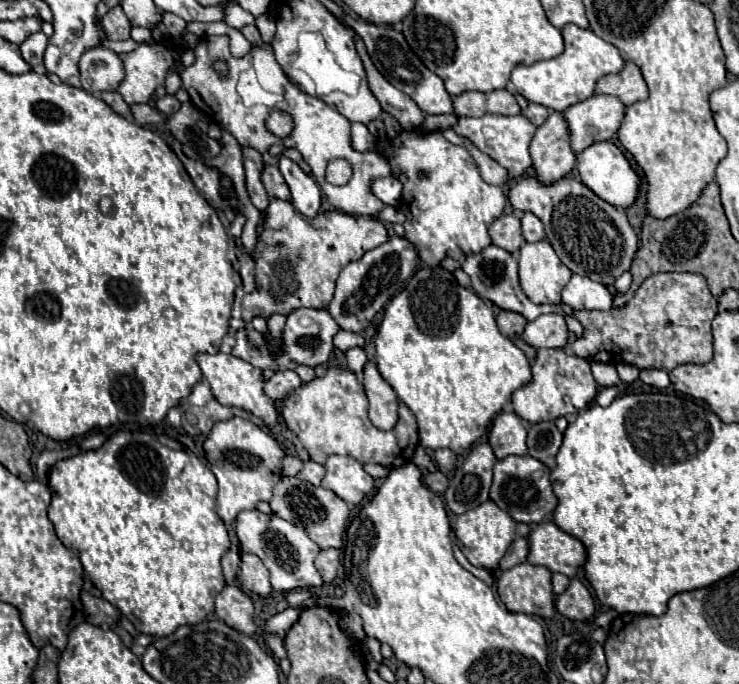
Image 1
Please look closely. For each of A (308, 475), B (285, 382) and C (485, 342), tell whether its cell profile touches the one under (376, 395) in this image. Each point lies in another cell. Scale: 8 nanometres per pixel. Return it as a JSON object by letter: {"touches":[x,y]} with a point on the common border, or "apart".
{"A":"apart","B":"apart","C":{"touches":[384,378]}}

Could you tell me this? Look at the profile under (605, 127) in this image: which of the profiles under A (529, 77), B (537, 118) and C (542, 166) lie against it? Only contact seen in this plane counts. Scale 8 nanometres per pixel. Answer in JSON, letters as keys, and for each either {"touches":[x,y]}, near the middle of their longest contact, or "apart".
{"A":{"touches":[578,102]},"B":"apart","C":{"touches":[569,133]}}

